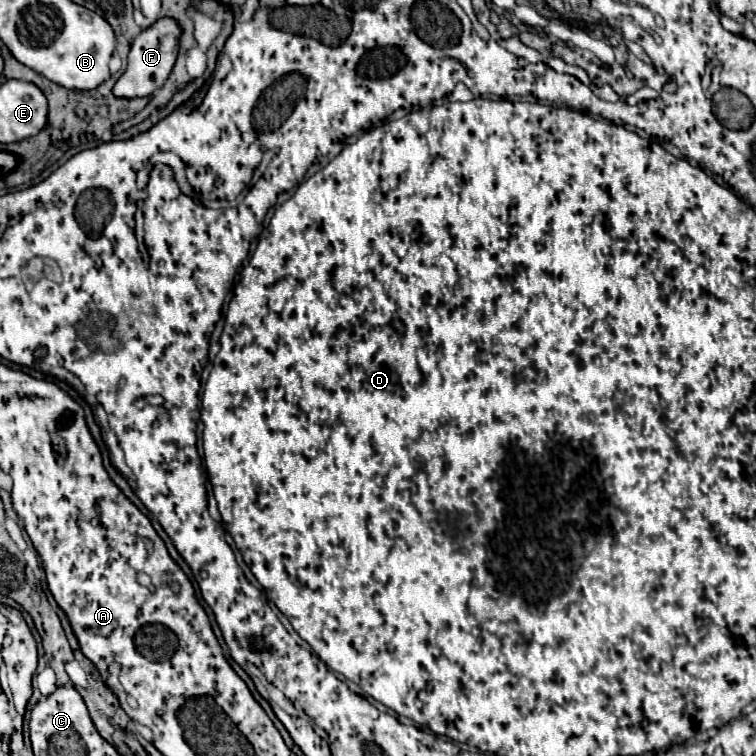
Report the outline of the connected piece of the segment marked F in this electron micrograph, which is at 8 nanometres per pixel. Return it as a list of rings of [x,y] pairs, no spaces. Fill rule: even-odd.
[[[169,17],[159,19],[155,25],[147,27],[145,31],[141,31],[137,35],[135,43],[131,45],[127,69],[117,79],[117,83],[113,87],[113,95],[117,99],[135,99],[135,97],[149,97],[155,89],[159,89],[167,81],[167,77],[169,77],[169,73],[171,73],[171,69],[175,65],[179,33],[181,33],[181,29]]]

